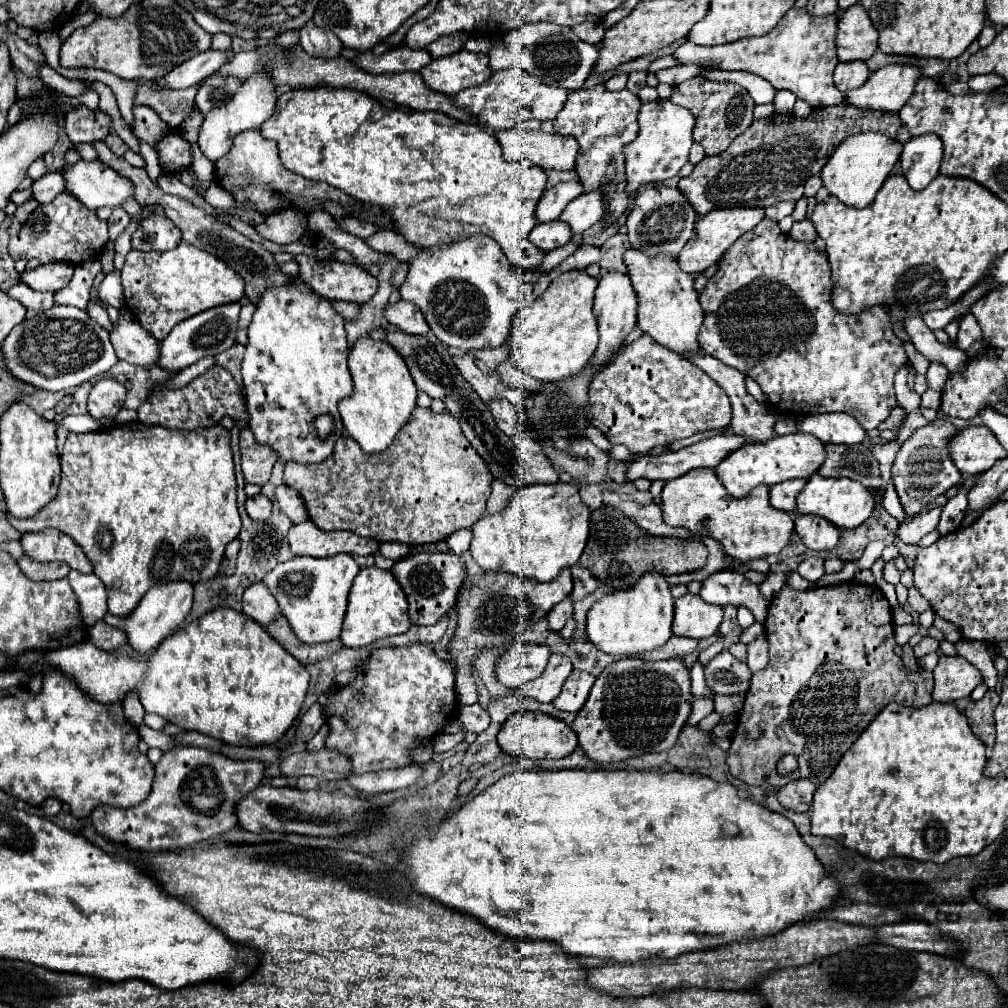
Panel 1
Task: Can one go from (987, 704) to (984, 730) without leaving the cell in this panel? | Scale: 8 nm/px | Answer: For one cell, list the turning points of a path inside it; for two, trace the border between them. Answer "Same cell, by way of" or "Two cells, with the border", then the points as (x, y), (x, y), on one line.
Same cell, by way of (986, 717)

